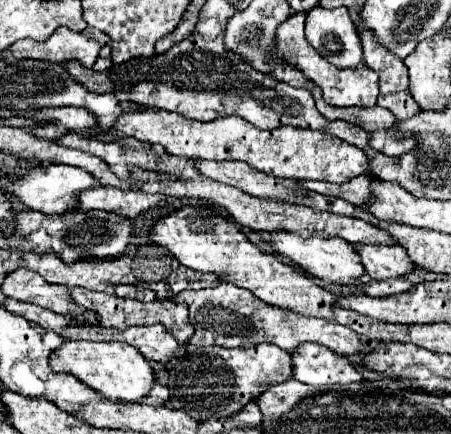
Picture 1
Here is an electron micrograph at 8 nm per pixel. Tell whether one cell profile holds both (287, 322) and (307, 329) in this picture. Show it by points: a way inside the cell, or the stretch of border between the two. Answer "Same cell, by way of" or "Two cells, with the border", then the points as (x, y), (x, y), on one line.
Same cell, by way of (297, 328)

